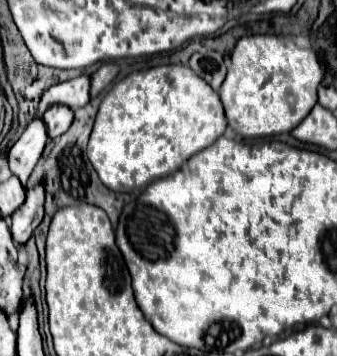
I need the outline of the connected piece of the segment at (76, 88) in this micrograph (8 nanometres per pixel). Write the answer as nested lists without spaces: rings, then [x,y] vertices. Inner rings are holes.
[[[81,74],[73,80],[51,86],[41,98],[39,112],[45,112],[51,104],[67,104],[73,110],[77,110],[79,106],[85,106],[89,102],[91,102],[91,76]]]

